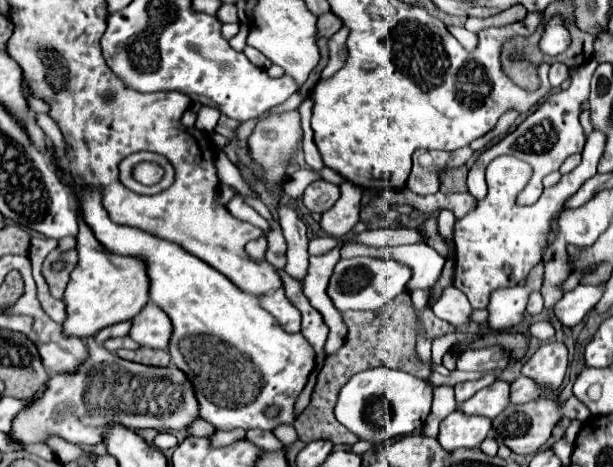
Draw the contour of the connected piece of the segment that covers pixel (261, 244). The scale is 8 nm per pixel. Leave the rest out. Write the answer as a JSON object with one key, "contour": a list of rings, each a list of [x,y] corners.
{"contour":[[[261,236],[261,238],[257,238],[257,240],[251,240],[251,242],[245,246],[245,250],[247,250],[249,256],[261,260],[263,254],[265,254],[265,250],[267,250],[267,240],[265,240],[265,236]]]}

